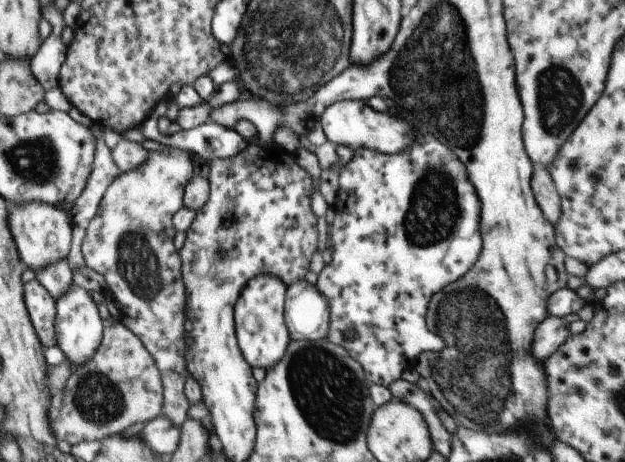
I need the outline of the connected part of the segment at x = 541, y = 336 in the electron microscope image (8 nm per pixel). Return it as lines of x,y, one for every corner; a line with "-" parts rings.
547,316
535,330
531,355
537,361
544,362
565,343
570,334
568,323
563,317

